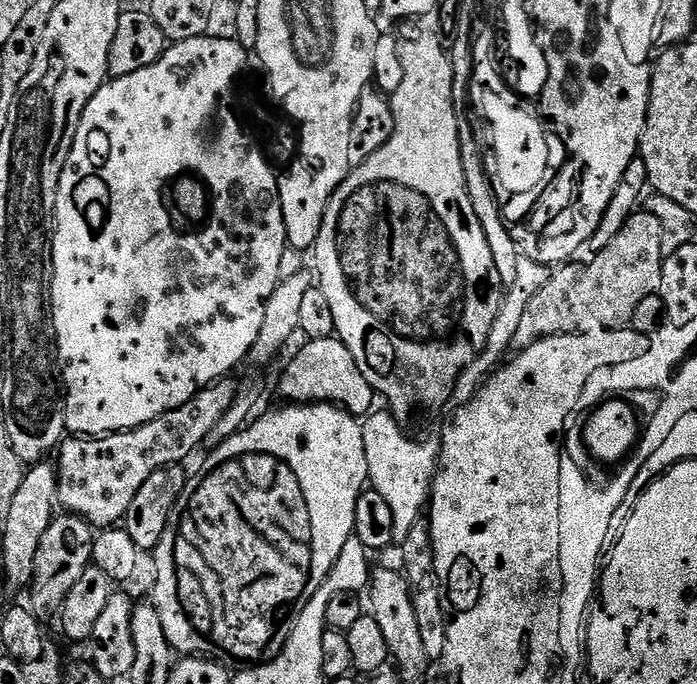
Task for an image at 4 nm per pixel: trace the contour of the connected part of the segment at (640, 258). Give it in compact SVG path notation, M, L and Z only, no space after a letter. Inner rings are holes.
M637 210L632 217L618 230L618 238L606 246L606 250L595 253L585 264L568 262L557 267L549 275L546 286L526 302L526 310L522 310L522 319L518 325L518 334L514 334L512 348L519 350L529 348L534 342L546 339L547 336L571 336L582 332L591 332L601 327L600 320L604 320L603 327L608 330L620 330L631 325L634 310L638 310L642 298L659 293L662 266L665 254L662 250L662 222L654 218L647 210Z

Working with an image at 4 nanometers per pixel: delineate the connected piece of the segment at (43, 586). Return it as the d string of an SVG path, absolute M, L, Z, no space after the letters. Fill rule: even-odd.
M60 514L53 519L46 530L42 543L38 546L38 558L34 558L34 574L30 585L32 601L30 607L35 616L41 618L59 617L66 596L74 587L74 582L82 578L82 574L93 563L92 544L94 529L81 516Z

